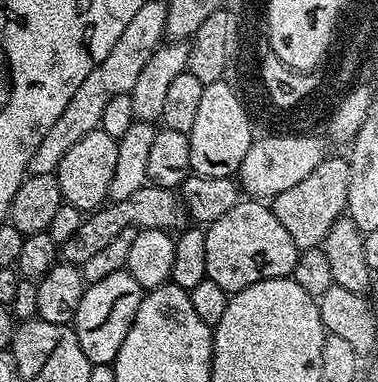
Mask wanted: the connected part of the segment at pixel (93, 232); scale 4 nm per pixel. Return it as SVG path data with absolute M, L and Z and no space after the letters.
M146 184L139 188L139 192L127 196L127 200L110 201L100 210L86 213L74 235L60 243L59 258L60 261L69 262L79 268L84 262L91 260L91 256L96 256L103 249L103 244L111 244L111 240L115 240L115 236L119 236L119 232L124 230L180 232L186 229L186 226L187 215L185 205L181 203L180 193L176 189L168 190L162 186Z

